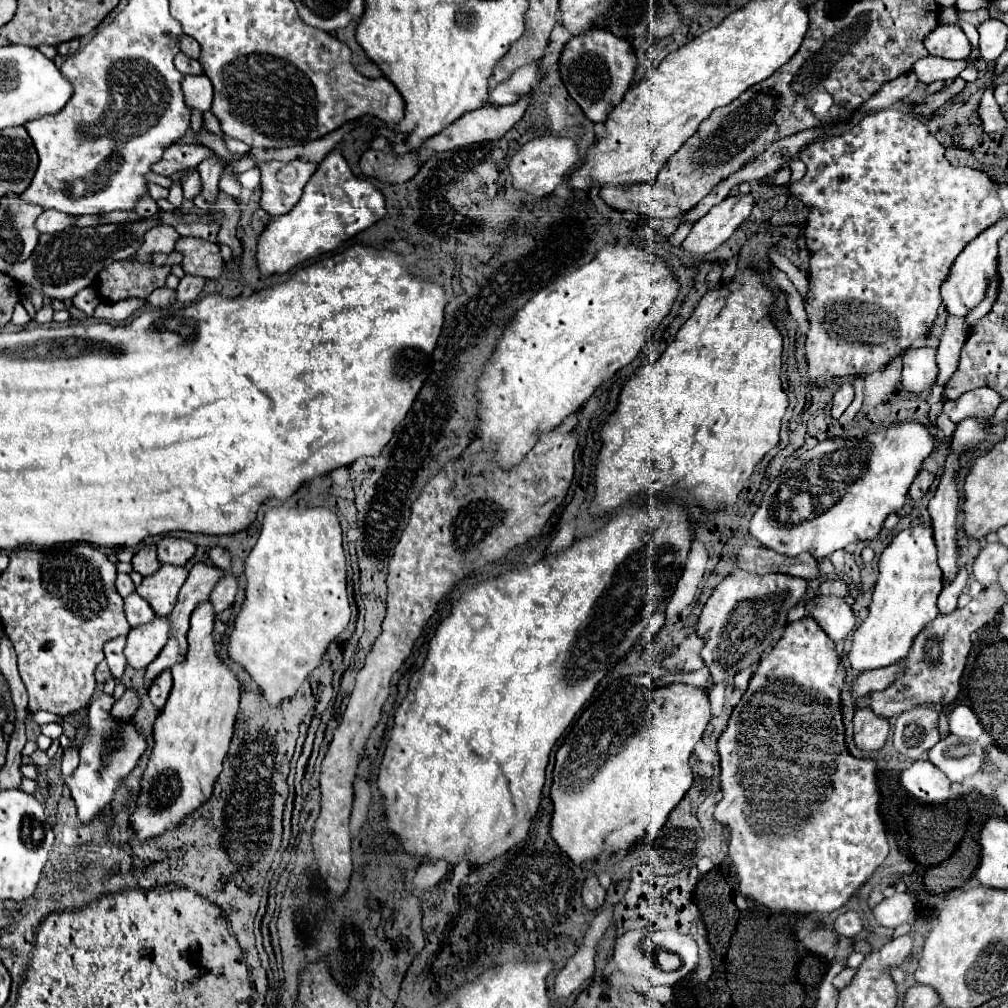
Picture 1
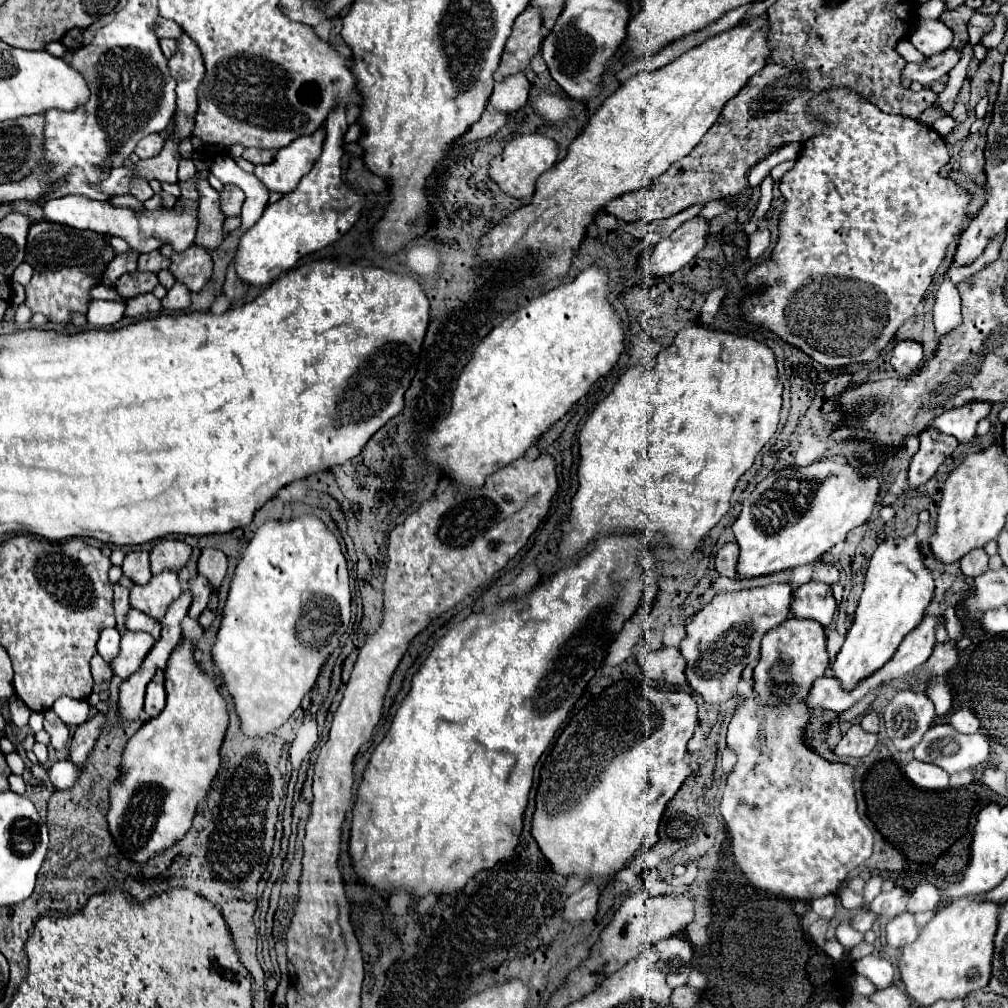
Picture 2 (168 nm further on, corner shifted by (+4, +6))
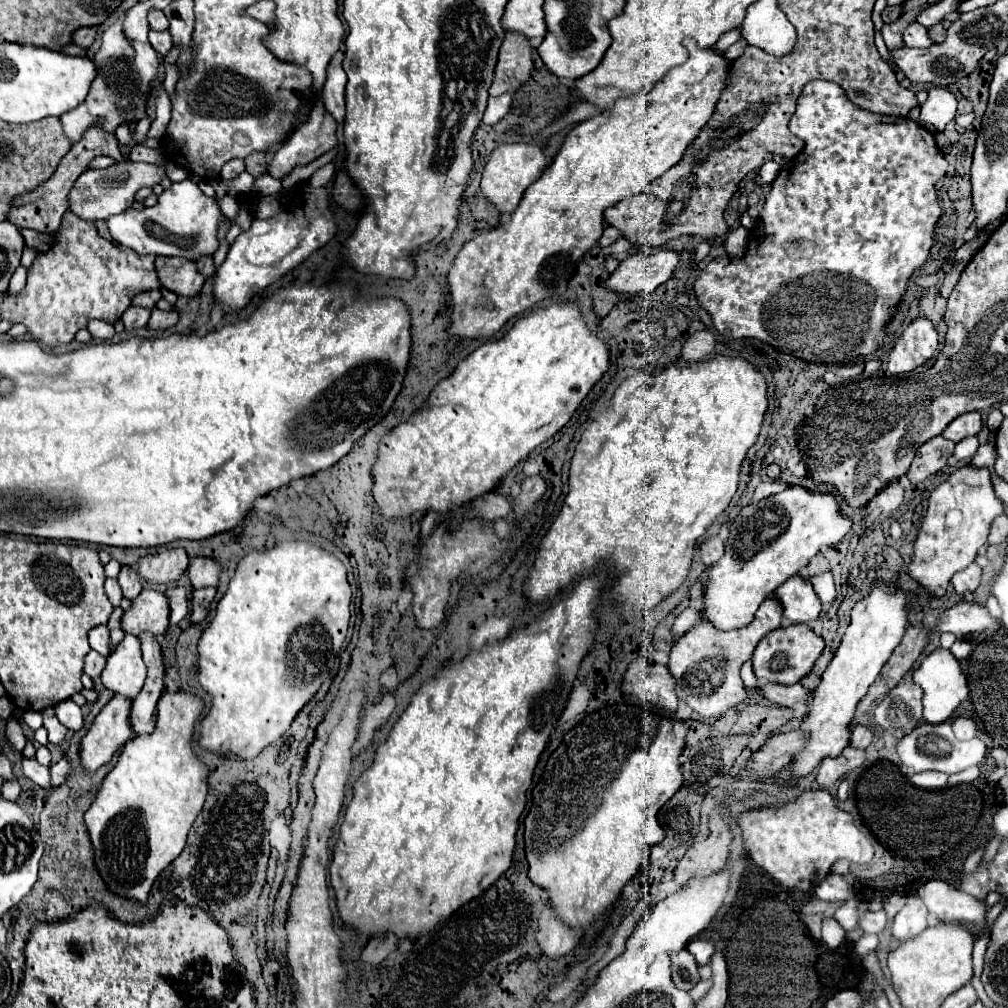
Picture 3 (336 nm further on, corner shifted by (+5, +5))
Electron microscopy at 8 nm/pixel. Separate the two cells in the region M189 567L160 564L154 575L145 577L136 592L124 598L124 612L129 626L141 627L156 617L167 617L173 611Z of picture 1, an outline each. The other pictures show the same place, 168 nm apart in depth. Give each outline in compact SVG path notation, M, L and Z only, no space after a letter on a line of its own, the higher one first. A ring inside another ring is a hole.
M160 564L154 575L145 577L136 588L156 617L167 617L173 611L182 585L188 577L189 567Z
M131 592L128 597L124 598L124 612L125 618L132 628L141 627L141 625L154 622L156 619L149 603L140 597L137 592Z

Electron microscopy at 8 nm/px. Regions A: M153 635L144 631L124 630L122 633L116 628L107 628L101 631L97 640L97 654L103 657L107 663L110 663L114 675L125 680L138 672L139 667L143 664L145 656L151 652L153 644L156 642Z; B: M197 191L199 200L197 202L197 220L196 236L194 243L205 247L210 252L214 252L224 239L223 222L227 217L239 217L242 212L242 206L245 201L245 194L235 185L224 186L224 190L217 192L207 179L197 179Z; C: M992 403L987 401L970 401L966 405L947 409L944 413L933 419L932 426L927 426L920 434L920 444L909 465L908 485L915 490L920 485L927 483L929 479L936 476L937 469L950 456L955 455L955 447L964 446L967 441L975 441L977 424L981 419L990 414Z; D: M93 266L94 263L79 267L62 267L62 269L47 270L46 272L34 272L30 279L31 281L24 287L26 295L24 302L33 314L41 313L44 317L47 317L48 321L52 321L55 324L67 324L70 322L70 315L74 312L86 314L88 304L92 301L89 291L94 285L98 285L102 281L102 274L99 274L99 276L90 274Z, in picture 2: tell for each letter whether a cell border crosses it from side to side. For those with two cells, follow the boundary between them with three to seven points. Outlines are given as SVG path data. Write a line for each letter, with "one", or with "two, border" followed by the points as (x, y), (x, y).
A: two, border (121, 633), (119, 636), (119, 650), (110, 664)
B: two, border (219, 192), (220, 211), (226, 217)
C: two, border (932, 426), (942, 432), (951, 434), (961, 445)
D: one

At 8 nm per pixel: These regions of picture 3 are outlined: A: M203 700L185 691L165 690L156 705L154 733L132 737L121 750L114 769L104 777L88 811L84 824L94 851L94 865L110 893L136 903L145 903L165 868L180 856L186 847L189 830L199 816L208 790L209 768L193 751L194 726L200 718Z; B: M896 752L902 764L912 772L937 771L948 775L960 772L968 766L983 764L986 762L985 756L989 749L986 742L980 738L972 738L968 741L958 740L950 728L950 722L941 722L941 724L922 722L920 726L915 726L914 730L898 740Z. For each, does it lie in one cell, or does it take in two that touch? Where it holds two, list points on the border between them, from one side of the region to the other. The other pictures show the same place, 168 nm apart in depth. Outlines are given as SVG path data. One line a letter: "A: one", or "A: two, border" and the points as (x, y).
A: one
B: one

